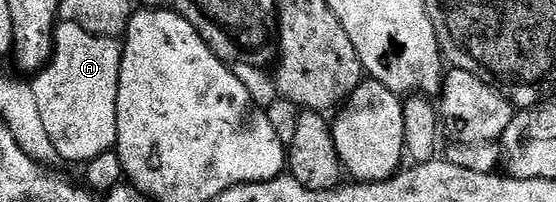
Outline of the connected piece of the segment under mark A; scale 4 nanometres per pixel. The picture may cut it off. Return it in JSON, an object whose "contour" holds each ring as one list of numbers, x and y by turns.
{"contour":[[57,22,52,37,52,57,48,65,35,72,31,80,34,98,38,101,38,114,54,141,54,149,61,160,87,165,94,157,113,150,118,133,118,81,122,65,122,47,117,40,95,35,77,23]]}

